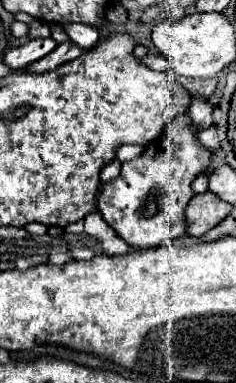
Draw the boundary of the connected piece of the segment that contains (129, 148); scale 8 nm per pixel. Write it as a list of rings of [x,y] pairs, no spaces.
[[[120,145],[120,147],[116,149],[116,157],[118,157],[120,161],[128,161],[128,159],[138,157],[142,151],[144,151],[142,145]]]

